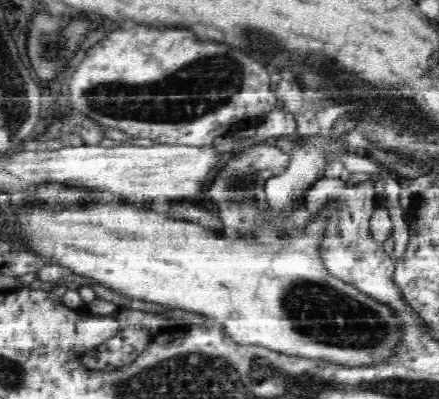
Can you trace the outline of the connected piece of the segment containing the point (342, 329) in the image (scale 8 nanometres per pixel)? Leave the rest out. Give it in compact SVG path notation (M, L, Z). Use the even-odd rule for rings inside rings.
M101 190L100 197L94 200L86 200L84 204L80 204L79 208L70 208L58 210L58 212L50 212L50 210L42 210L40 206L34 210L20 210L20 226L24 228L24 242L30 244L30 248L34 250L32 254L44 256L44 258L52 258L46 260L50 262L50 268L62 268L62 272L68 273L68 280L76 282L77 286L86 281L86 285L93 284L94 288L106 288L106 292L114 292L114 296L122 296L122 300L134 300L134 304L154 304L154 308L181 308L194 312L194 316L205 316L214 319L222 331L232 337L232 340L238 344L254 344L270 348L274 352L294 352L298 356L314 356L314 360L330 360L337 361L338 364L362 365L371 364L379 359L385 359L391 355L391 348L394 344L398 344L399 332L398 319L395 318L390 307L385 306L380 302L375 302L374 299L363 295L354 286L339 280L332 276L321 256L318 256L318 242L322 240L322 230L324 221L327 217L332 216L332 208L322 210L320 214L312 216L312 222L308 226L295 227L294 231L290 231L284 239L272 240L272 237L267 237L266 241L255 240L230 240L226 234L223 236L212 236L208 234L208 230L202 224L194 224L194 220L178 219L175 215L169 215L166 211L155 212L154 210L146 210L140 207L130 205L118 201L114 194L109 191Z

